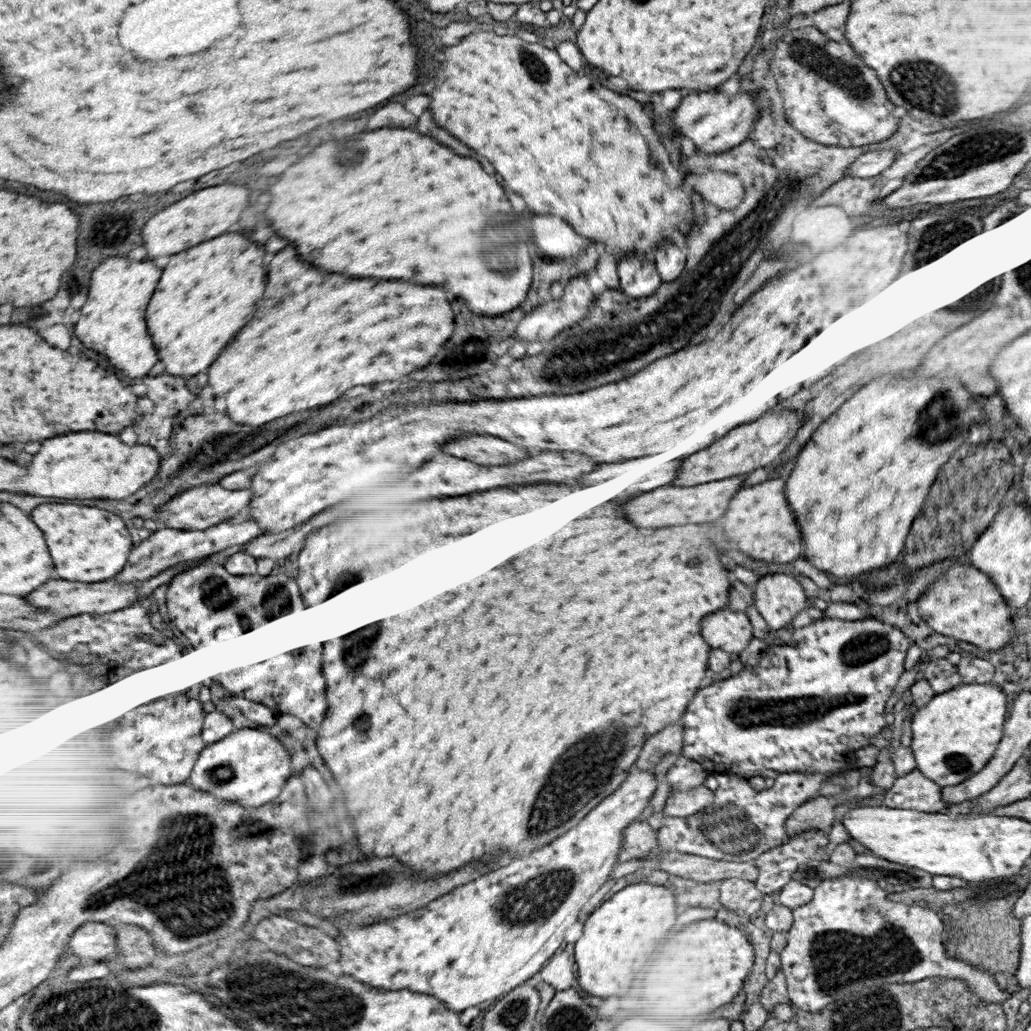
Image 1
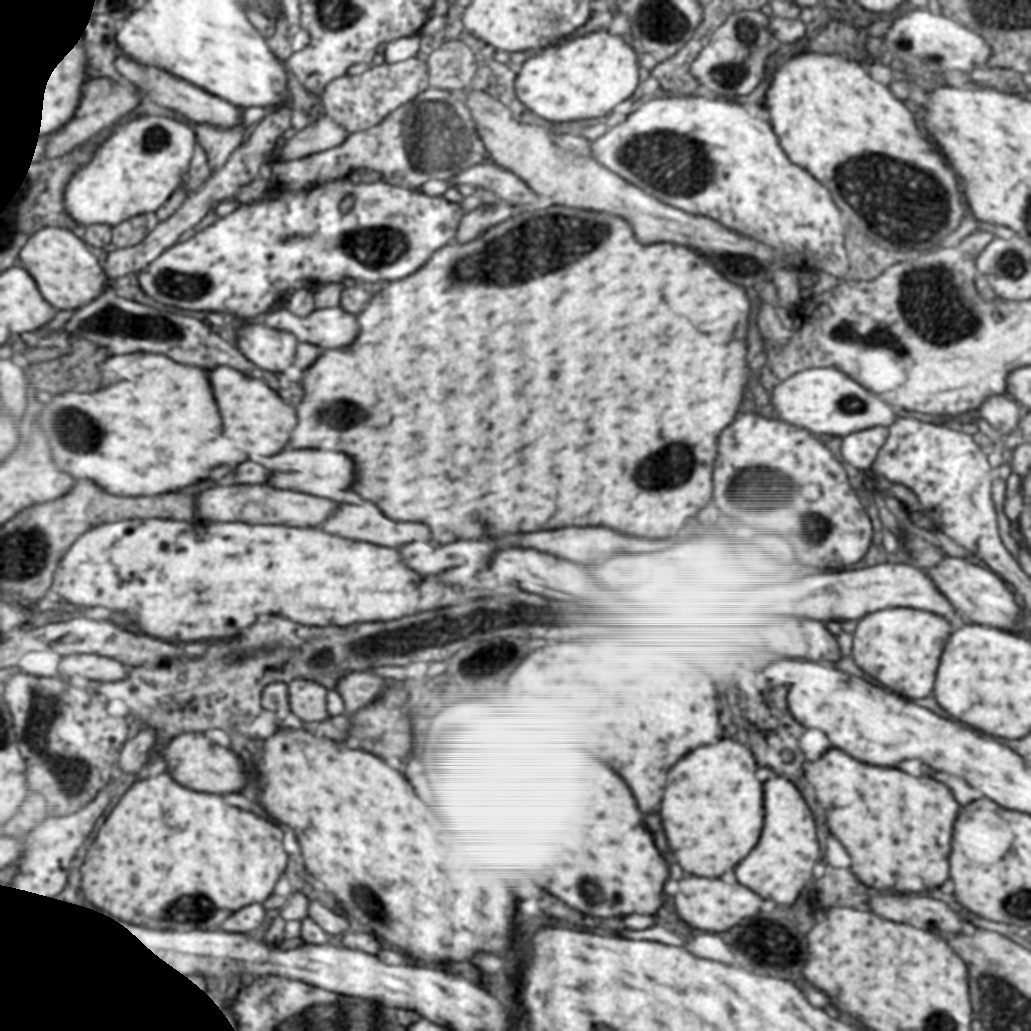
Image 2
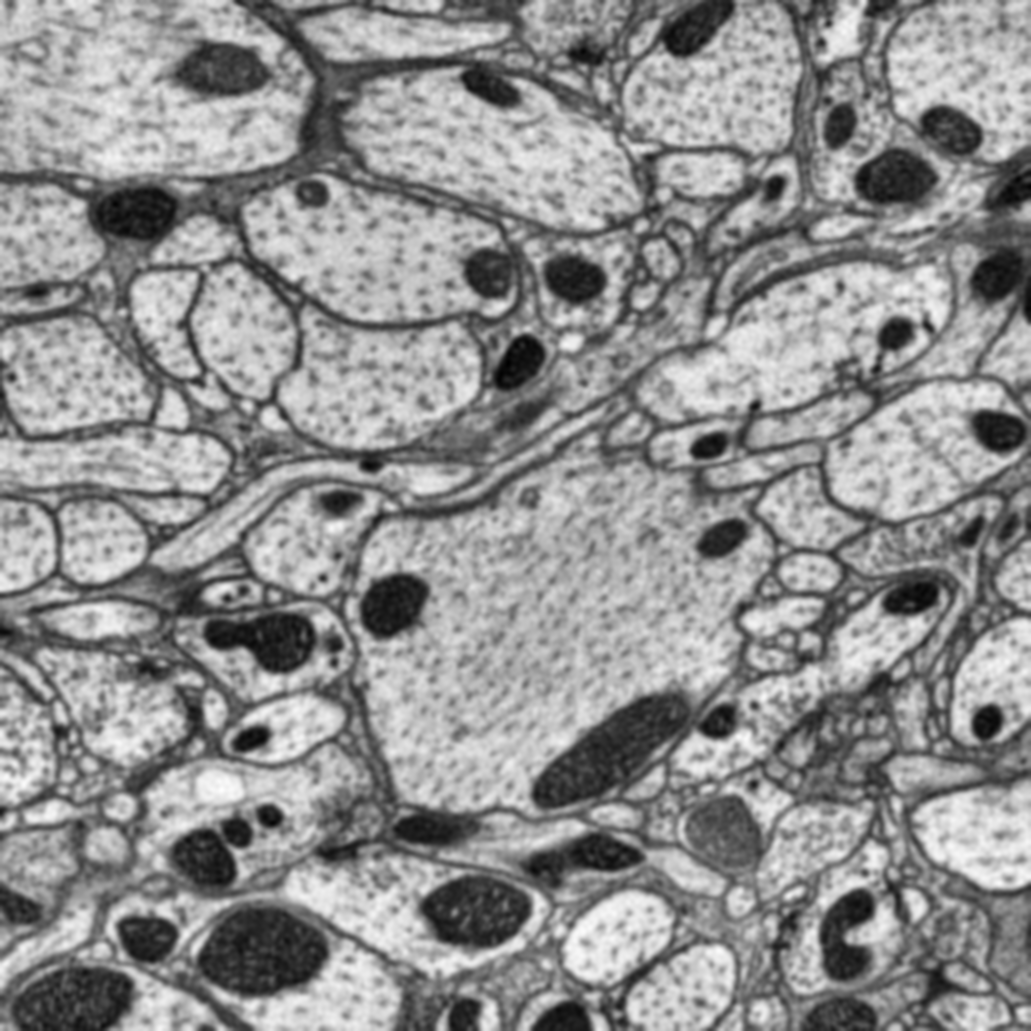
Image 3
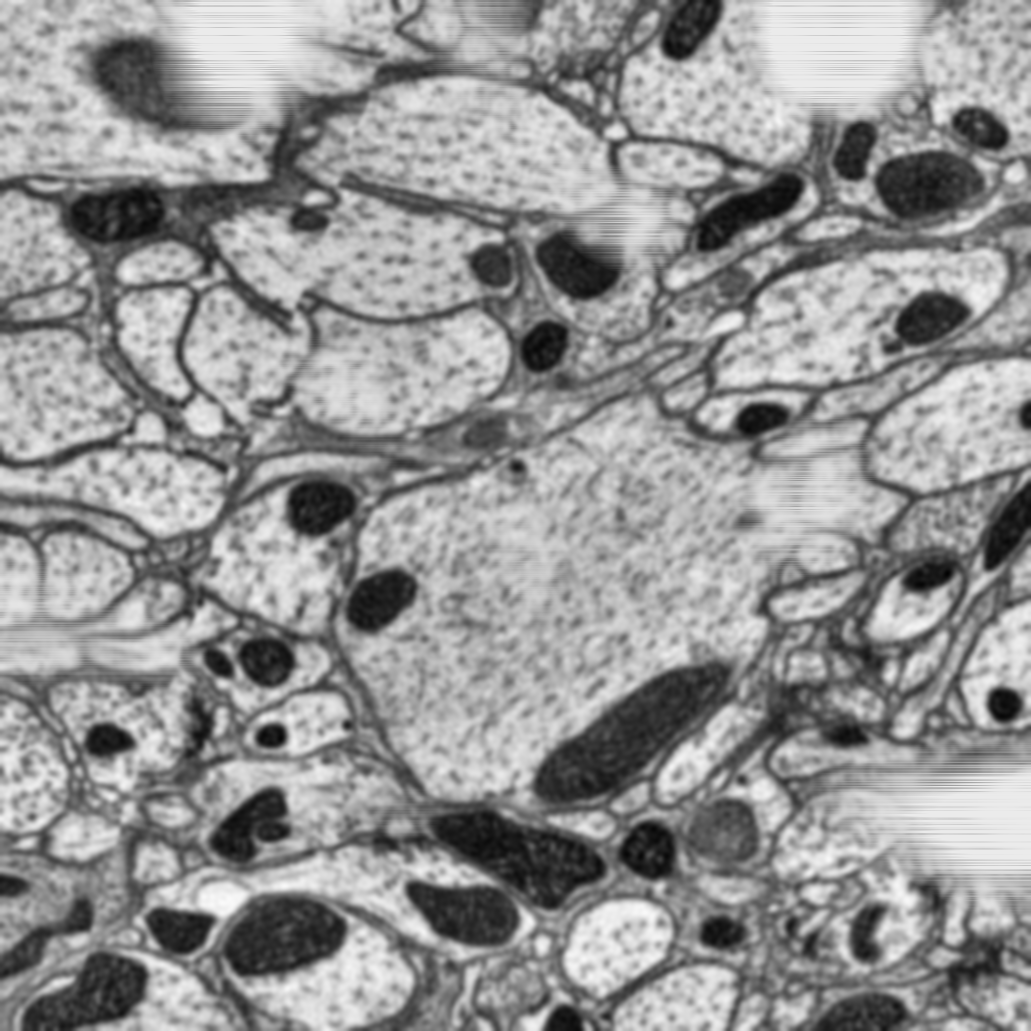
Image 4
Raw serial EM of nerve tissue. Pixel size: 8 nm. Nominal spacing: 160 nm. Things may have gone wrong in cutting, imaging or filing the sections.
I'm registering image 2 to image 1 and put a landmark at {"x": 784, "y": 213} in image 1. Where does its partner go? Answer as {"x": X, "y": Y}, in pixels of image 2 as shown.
{"x": 156, "y": 663}

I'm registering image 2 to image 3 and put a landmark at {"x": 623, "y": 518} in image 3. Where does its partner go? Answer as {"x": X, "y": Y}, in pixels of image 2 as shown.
{"x": 402, "y": 466}

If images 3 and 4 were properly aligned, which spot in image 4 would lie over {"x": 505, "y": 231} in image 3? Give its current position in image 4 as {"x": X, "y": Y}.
{"x": 514, "y": 230}

